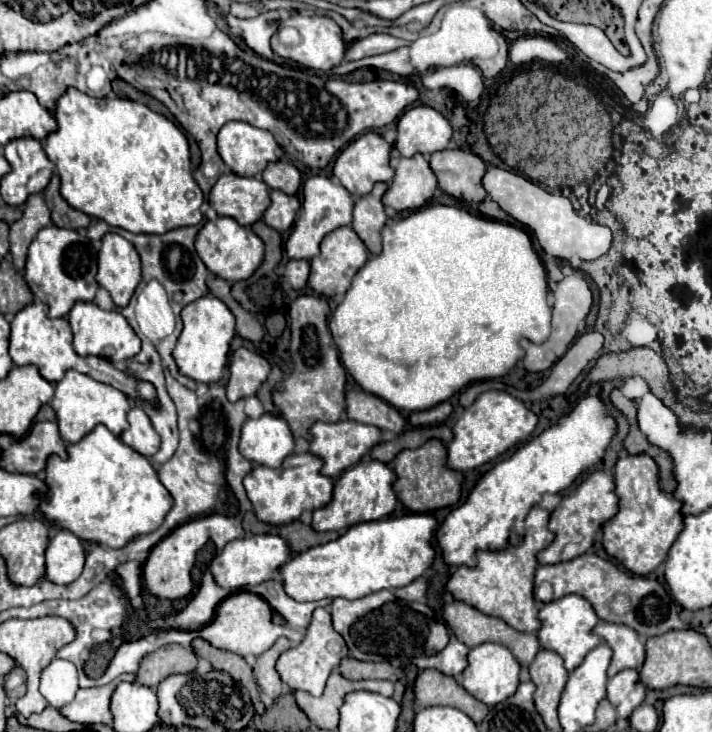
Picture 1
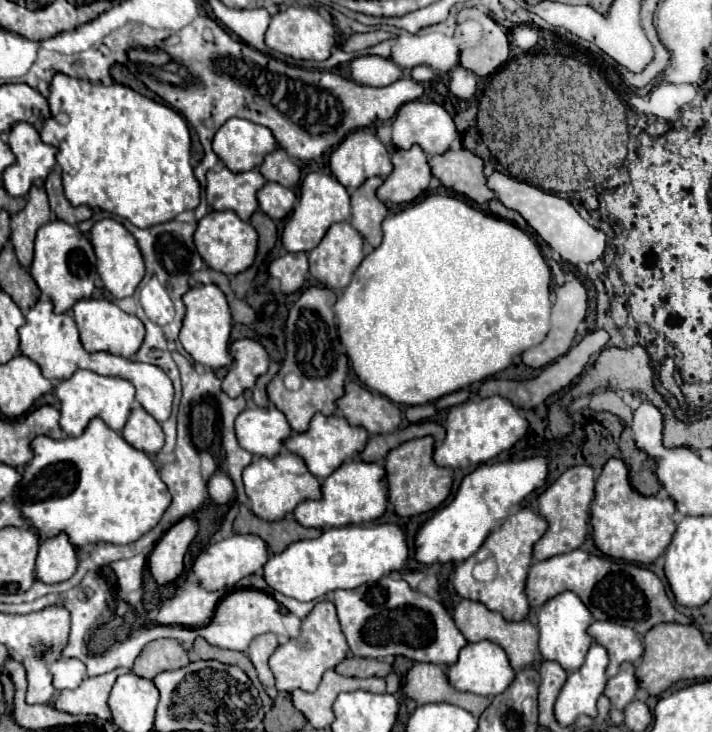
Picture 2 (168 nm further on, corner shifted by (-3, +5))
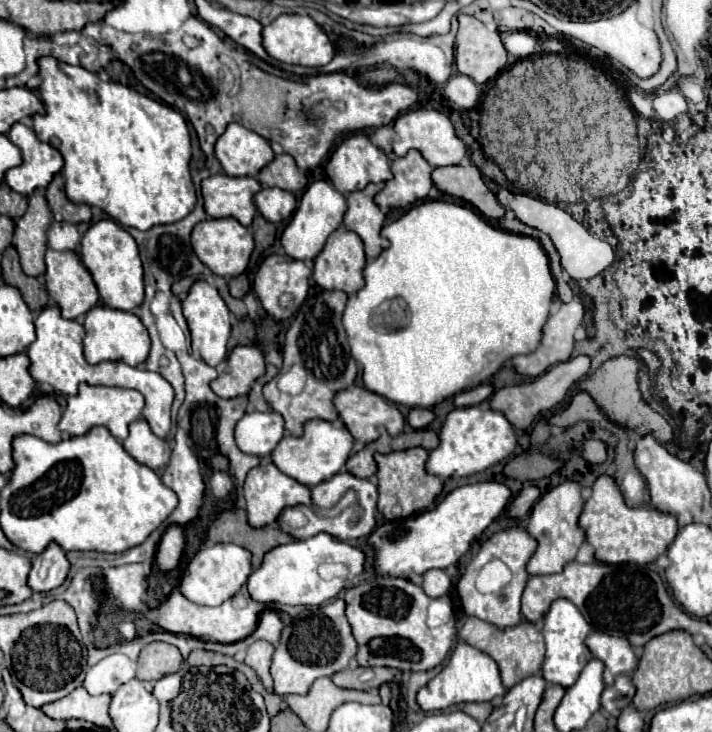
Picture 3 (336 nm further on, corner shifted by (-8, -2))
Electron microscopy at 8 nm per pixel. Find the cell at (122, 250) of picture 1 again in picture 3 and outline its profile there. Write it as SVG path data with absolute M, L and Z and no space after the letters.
M102 219L94 223L82 239L80 255L108 307L132 311L144 301L144 269L138 245L134 237L118 223L114 223L112 219Z

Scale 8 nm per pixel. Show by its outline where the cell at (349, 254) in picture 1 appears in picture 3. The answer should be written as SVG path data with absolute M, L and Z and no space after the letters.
M346 227L336 229L320 255L314 259L314 281L322 289L340 289L348 295L364 287L362 271L366 267L364 243Z

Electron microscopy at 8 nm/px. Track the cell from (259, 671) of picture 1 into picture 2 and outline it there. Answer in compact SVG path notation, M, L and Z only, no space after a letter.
M261 634L261 636L253 638L253 642L249 644L249 658L253 658L253 666L265 688L275 684L275 678L273 678L273 672L269 670L267 660L275 652L277 646L279 646L279 642L277 642L275 634Z

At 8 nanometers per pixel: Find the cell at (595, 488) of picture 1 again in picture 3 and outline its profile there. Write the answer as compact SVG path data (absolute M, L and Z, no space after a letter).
M564 481L564 483L552 487L548 493L536 501L532 507L528 533L538 541L538 549L528 561L528 573L530 575L548 575L548 573L560 573L562 567L576 559L578 547L586 541L586 533L578 525L578 517L582 513L582 495L580 485L576 481Z

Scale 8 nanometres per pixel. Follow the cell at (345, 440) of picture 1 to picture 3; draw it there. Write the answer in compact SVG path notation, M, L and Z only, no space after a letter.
M308 421L304 425L302 437L286 435L278 447L272 451L272 461L280 471L292 475L296 481L306 487L314 487L316 483L324 483L324 479L332 479L332 475L340 473L352 453L354 439L346 427L334 427L330 421Z

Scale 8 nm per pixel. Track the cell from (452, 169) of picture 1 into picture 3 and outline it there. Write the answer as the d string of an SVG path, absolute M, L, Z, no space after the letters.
M476 165L438 167L432 171L432 181L442 193L472 203L486 219L500 219L504 215L504 207L486 187L482 173Z

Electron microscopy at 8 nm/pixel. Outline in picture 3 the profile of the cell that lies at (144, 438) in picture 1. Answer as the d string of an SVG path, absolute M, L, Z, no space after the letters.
M138 419L130 425L130 435L122 441L124 449L142 465L158 471L170 459L170 443L152 433L146 419Z

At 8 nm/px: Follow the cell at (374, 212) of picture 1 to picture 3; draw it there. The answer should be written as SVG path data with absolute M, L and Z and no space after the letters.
M368 183L366 189L354 191L348 195L348 211L344 215L344 227L358 233L366 247L366 257L374 259L388 247L388 241L382 239L380 229L384 225L384 213L374 203L374 195L380 191L378 185Z

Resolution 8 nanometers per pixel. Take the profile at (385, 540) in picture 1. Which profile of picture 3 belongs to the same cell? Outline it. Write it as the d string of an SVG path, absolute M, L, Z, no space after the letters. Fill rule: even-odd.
M318 533L316 537L304 539L304 541L292 541L268 551L264 557L264 563L248 577L248 593L254 601L260 601L260 603L316 607L336 599L336 595L344 587L348 587L356 577L362 575L364 563L366 563L366 555L358 547L346 541L338 541L328 533ZM334 563L346 563L350 567L350 575L330 573Z

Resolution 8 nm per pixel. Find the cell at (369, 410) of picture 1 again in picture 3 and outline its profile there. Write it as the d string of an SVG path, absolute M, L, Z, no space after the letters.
M348 387L344 391L340 391L334 397L334 407L338 409L346 429L352 433L352 437L356 439L356 443L366 445L376 441L380 435L388 433L388 435L398 435L404 429L404 417L402 413L396 409L396 405L388 399L384 399L382 395L376 395L364 387Z

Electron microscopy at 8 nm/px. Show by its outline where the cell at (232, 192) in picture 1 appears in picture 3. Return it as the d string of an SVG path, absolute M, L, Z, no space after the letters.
M212 175L202 181L204 207L210 217L234 217L248 227L256 215L254 195L262 185L254 177Z

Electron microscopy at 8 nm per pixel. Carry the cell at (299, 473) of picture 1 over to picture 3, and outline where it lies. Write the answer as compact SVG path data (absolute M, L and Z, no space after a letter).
M274 463L258 465L248 473L246 483L244 483L244 499L246 499L246 507L248 507L248 521L250 521L252 527L264 527L264 525L270 525L274 521L278 521L280 513L286 507L312 503L310 489L306 485L298 483L296 479L284 475Z

